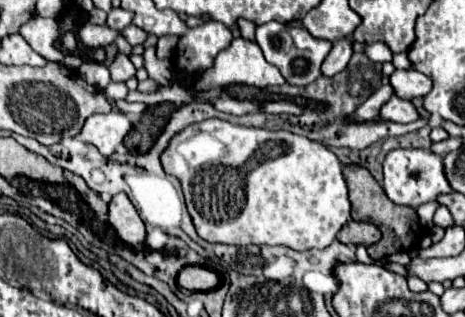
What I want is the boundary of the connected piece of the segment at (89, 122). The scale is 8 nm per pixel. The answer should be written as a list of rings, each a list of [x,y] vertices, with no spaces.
[[[110,111],[104,115],[88,117],[78,139],[96,145],[102,155],[110,157],[124,143],[124,137],[130,133],[130,129],[132,123],[124,113]]]

